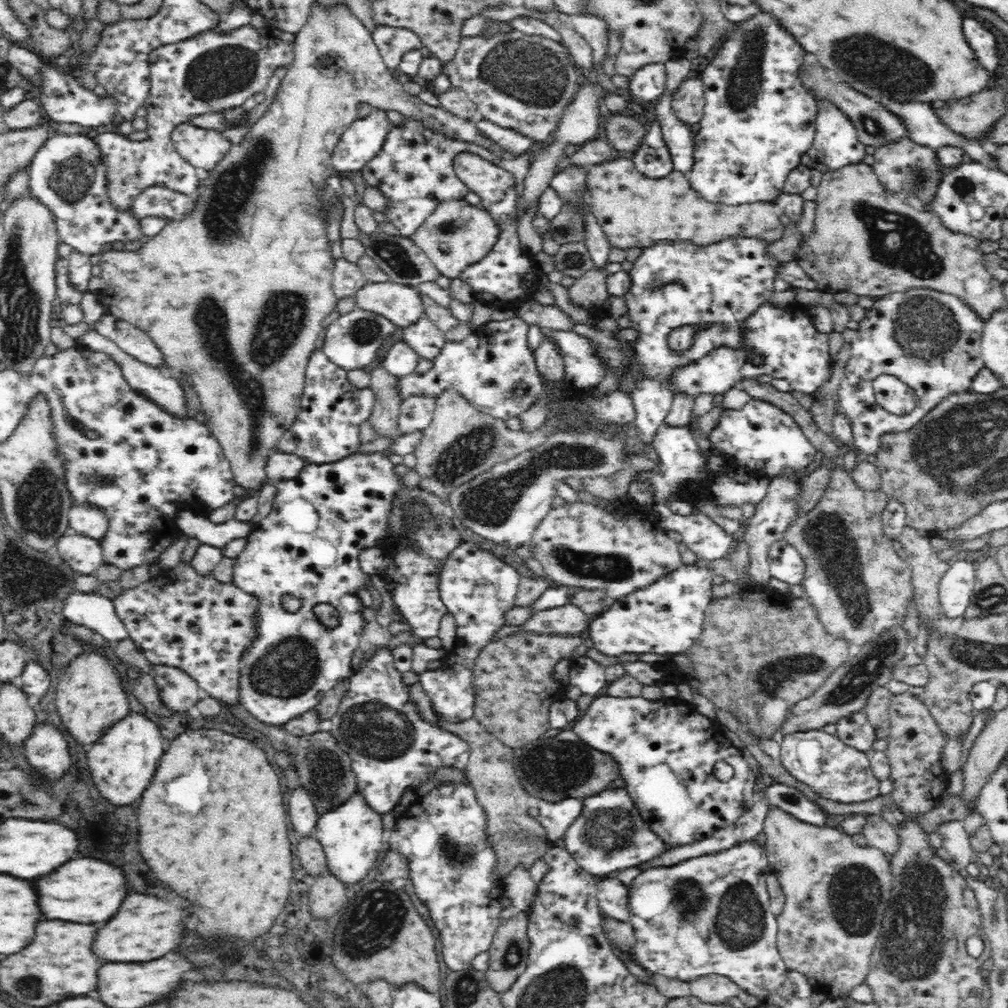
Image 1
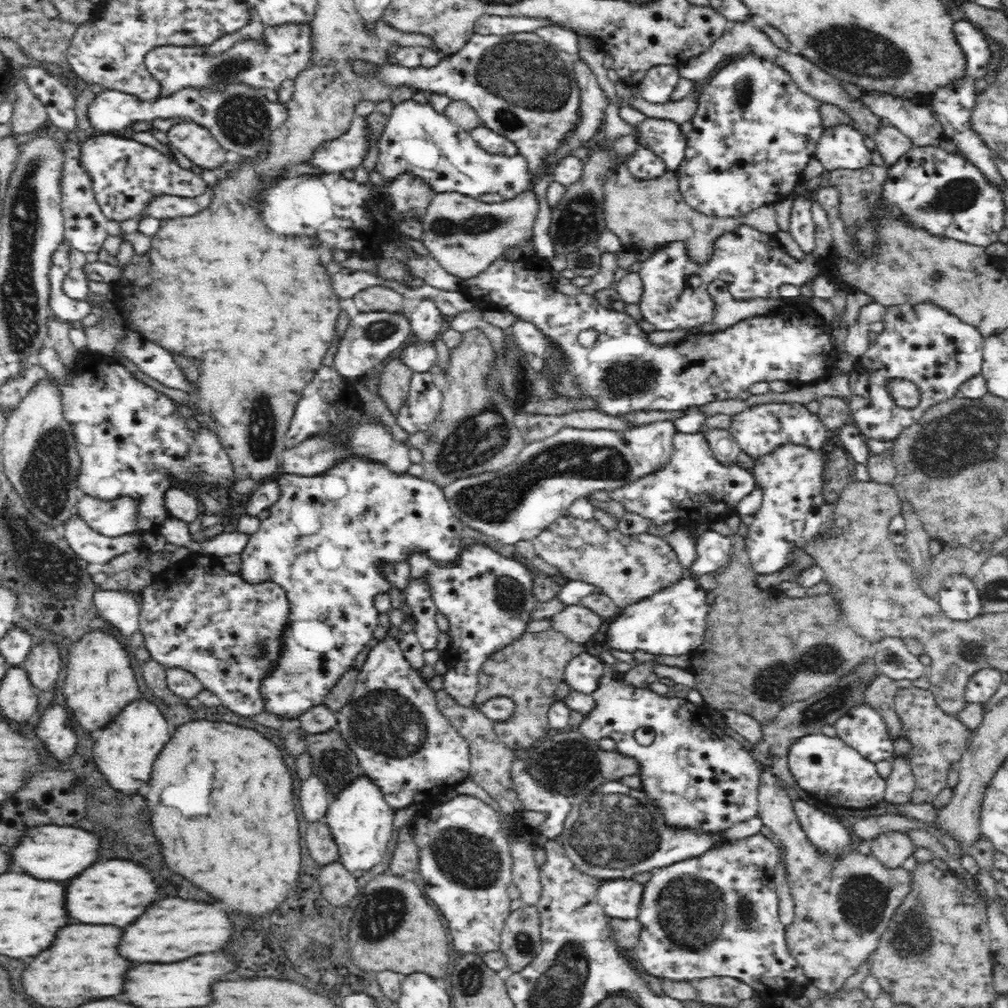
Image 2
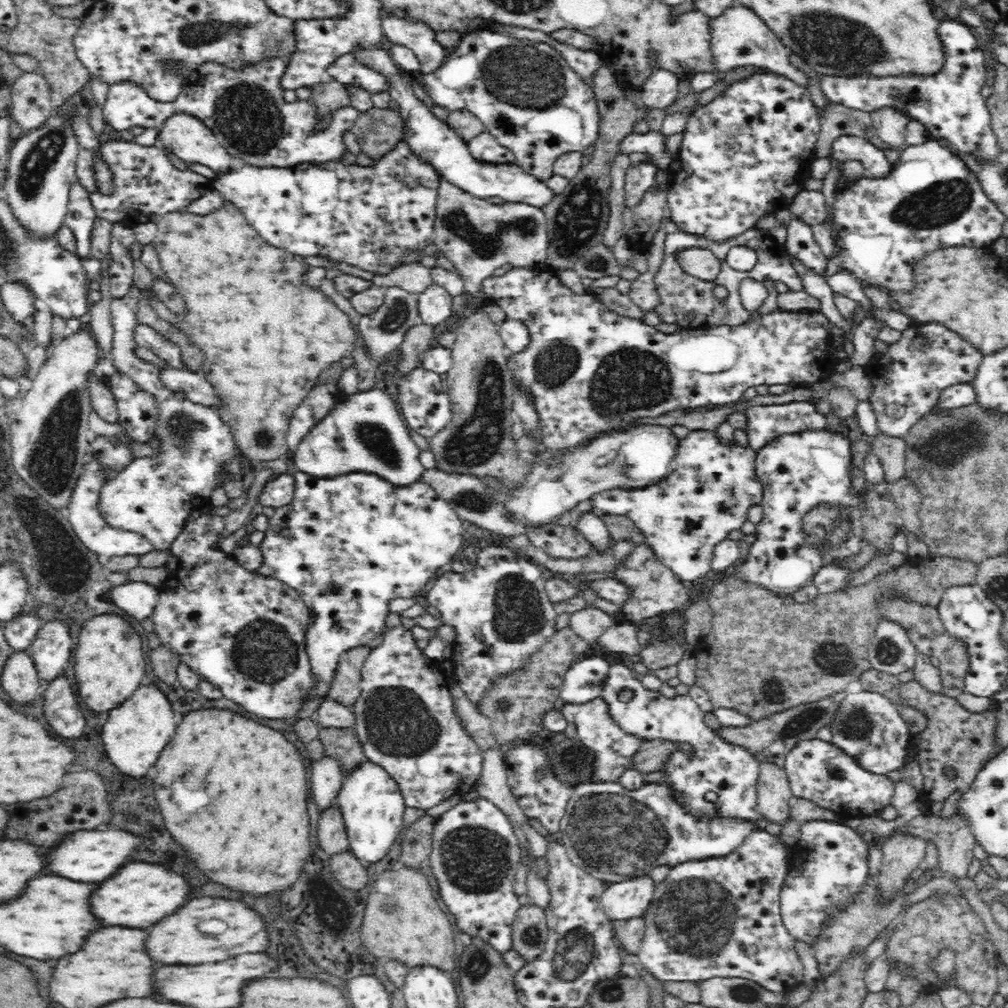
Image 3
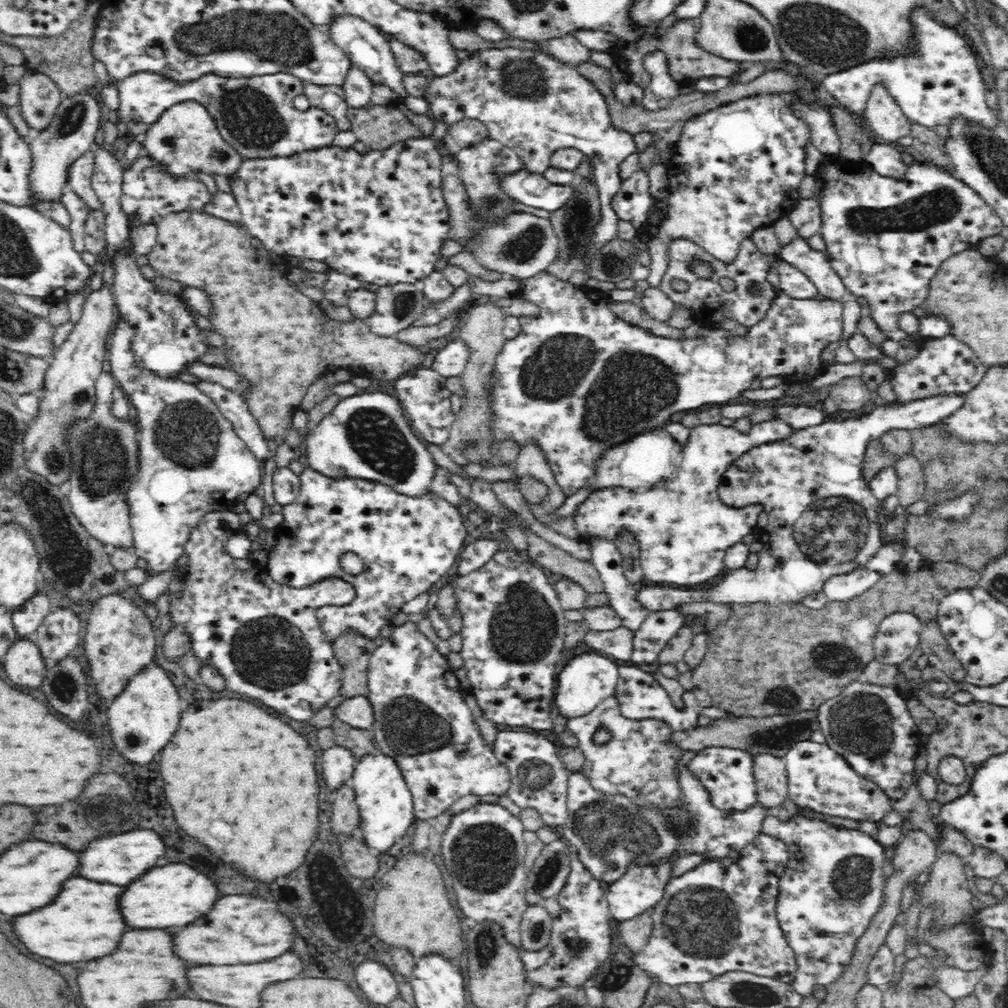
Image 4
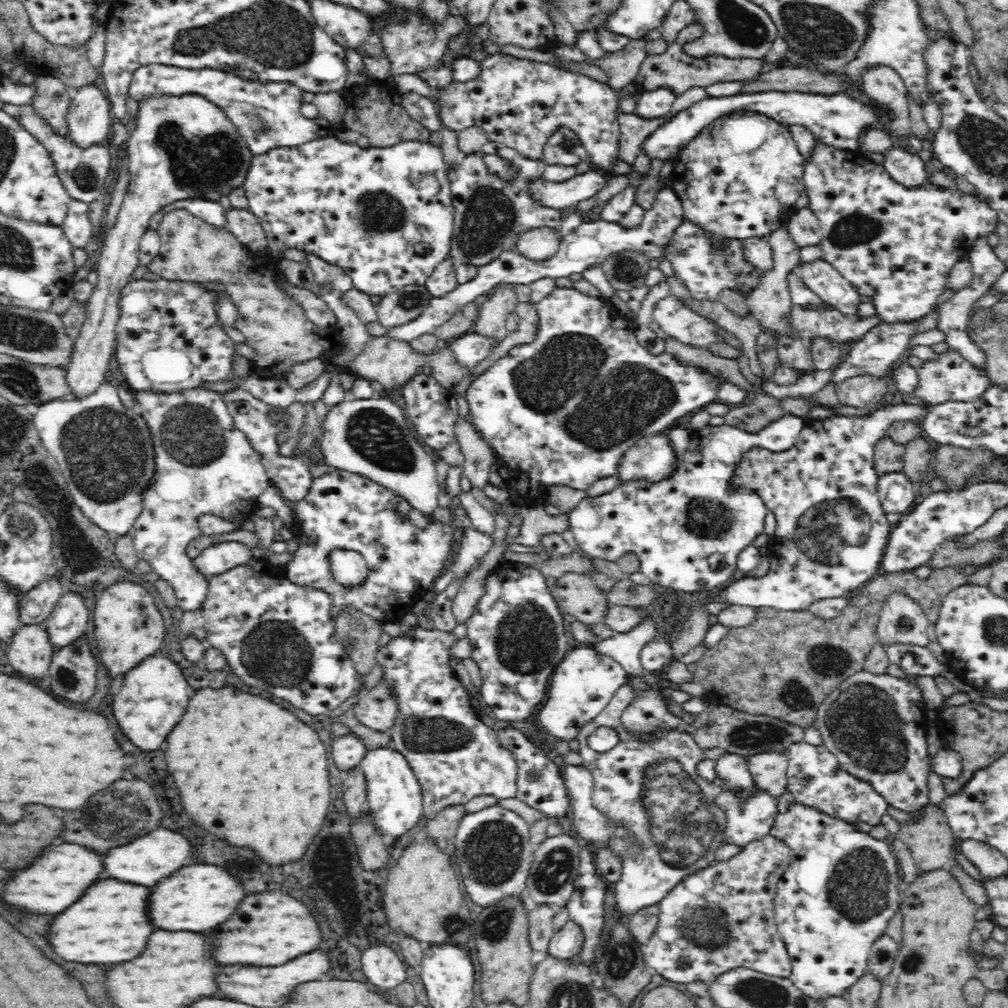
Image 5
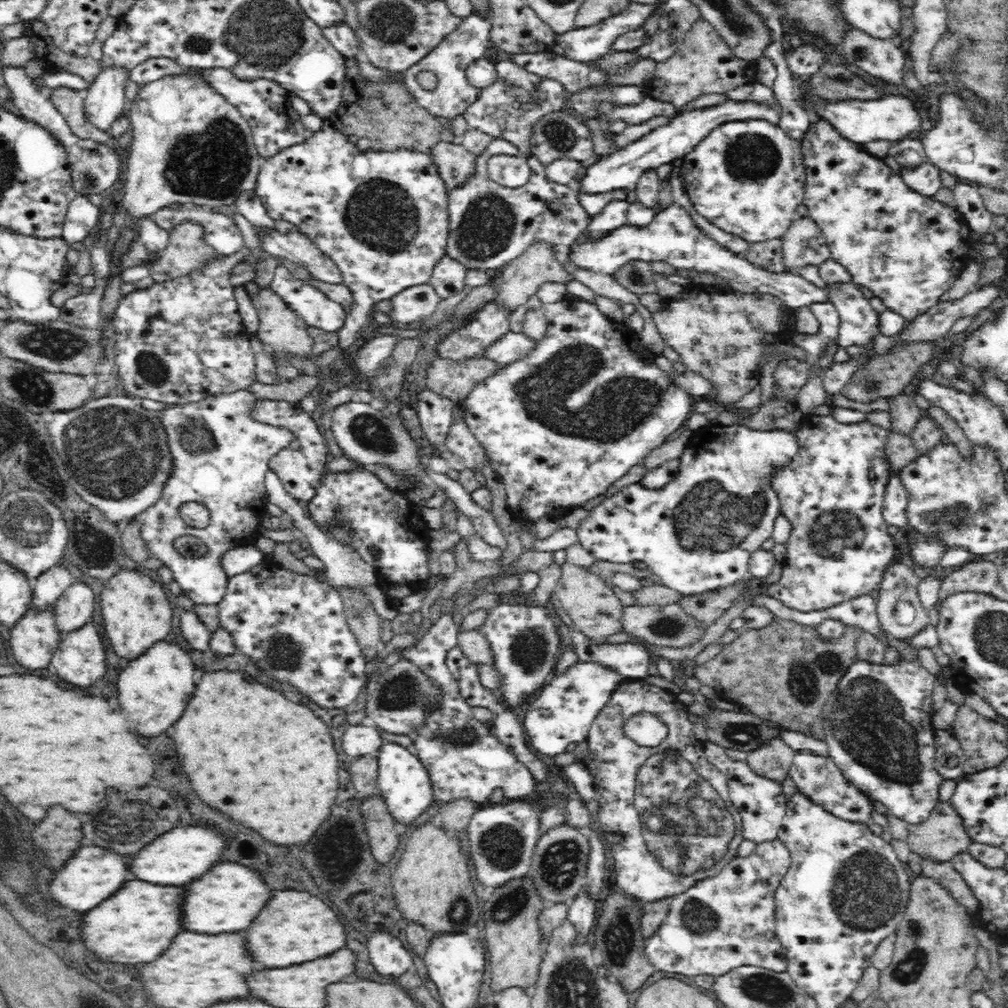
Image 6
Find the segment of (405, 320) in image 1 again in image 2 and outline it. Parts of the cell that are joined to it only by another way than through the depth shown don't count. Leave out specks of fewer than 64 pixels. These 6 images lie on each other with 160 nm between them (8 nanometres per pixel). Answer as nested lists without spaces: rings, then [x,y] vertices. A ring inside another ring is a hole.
[[[372,286],[353,296],[354,304],[359,312],[406,312],[404,298],[385,286]]]

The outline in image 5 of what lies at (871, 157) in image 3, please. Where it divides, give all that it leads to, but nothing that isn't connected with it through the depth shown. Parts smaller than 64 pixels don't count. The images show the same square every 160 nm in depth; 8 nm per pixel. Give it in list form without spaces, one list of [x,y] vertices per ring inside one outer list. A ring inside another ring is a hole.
[[[888,148],[882,165],[896,182],[908,189],[918,189],[931,183],[924,160],[902,148]]]

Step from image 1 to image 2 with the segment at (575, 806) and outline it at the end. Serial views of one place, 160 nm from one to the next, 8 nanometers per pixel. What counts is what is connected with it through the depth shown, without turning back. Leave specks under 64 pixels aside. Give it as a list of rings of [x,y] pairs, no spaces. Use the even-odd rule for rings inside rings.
[[[516,762],[510,771],[513,789],[523,803],[524,811],[546,813],[538,830],[547,838],[556,839],[563,831],[565,818],[572,808],[569,796],[542,785],[530,776],[528,767],[521,762]]]

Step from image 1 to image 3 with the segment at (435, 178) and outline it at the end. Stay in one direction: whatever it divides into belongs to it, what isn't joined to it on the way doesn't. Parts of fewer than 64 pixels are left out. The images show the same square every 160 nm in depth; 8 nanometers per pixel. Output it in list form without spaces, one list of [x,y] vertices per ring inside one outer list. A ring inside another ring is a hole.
[[[383,43],[383,46],[377,48],[356,48],[350,52],[358,65],[372,70],[374,73],[382,75],[388,81],[388,92],[391,100],[398,103],[399,112],[405,119],[407,125],[407,134],[404,136],[408,140],[408,145],[414,149],[422,161],[428,161],[434,165],[440,177],[449,180],[451,184],[476,196],[477,198],[498,197],[504,199],[506,203],[522,203],[535,206],[535,208],[544,208],[557,196],[542,179],[536,178],[533,174],[528,174],[520,165],[515,162],[512,164],[486,164],[471,157],[468,151],[467,143],[458,137],[456,132],[452,131],[446,122],[439,120],[431,112],[428,102],[421,102],[414,96],[411,87],[412,80],[408,80],[402,70],[396,66],[393,56],[389,51],[389,44]]]

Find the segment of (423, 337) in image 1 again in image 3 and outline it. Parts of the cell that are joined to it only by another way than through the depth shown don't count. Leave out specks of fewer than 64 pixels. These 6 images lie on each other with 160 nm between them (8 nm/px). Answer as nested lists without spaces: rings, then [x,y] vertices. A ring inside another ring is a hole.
[[[433,282],[424,292],[419,293],[418,309],[422,315],[422,322],[436,326],[448,320],[452,314],[452,302],[454,295]]]

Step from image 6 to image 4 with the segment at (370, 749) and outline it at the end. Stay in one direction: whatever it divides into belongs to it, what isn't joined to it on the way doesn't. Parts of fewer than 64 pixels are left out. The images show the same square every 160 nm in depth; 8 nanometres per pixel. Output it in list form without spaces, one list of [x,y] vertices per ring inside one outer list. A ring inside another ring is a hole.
[[[334,745],[322,754],[322,774],[330,786],[330,792],[338,790],[344,783],[349,782],[354,774],[358,757],[350,749]]]

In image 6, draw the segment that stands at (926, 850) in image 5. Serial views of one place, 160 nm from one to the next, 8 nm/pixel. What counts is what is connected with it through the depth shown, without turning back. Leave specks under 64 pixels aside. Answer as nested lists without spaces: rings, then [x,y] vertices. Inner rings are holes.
[[[950,801],[938,803],[937,808],[931,814],[931,818],[922,824],[908,824],[893,816],[890,812],[886,813],[885,816],[886,820],[888,820],[886,830],[892,834],[894,840],[906,842],[912,854],[922,855],[922,857],[933,861],[950,861],[955,854],[966,853],[970,848],[970,844],[973,844],[970,833],[968,833],[966,825],[964,825],[965,819],[954,809],[954,805]]]

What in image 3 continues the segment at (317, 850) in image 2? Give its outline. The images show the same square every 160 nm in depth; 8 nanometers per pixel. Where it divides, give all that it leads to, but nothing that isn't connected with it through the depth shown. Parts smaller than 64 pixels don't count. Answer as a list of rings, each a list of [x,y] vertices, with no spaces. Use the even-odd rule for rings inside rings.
[[[338,797],[330,807],[324,809],[320,816],[318,838],[320,838],[320,847],[330,855],[342,852],[350,846],[346,820],[344,820],[342,807],[338,803]]]

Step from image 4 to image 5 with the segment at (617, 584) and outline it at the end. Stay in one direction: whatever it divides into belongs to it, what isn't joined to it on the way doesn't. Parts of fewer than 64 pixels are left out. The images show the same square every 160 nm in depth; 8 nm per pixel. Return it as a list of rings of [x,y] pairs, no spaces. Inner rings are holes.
[[[646,620],[630,632],[615,634],[592,646],[602,656],[613,658],[630,677],[643,678],[647,672],[640,661],[640,654],[644,644],[656,636],[656,627],[653,622]]]

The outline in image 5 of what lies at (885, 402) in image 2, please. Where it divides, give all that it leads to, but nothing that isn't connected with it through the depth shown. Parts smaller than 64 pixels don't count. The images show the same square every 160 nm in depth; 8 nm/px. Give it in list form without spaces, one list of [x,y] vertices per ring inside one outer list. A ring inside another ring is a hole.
[[[953,348],[939,354],[936,360],[924,361],[918,371],[918,386],[914,395],[926,405],[937,405],[946,401],[974,402],[992,384],[988,375],[976,370],[967,360],[964,360]]]

